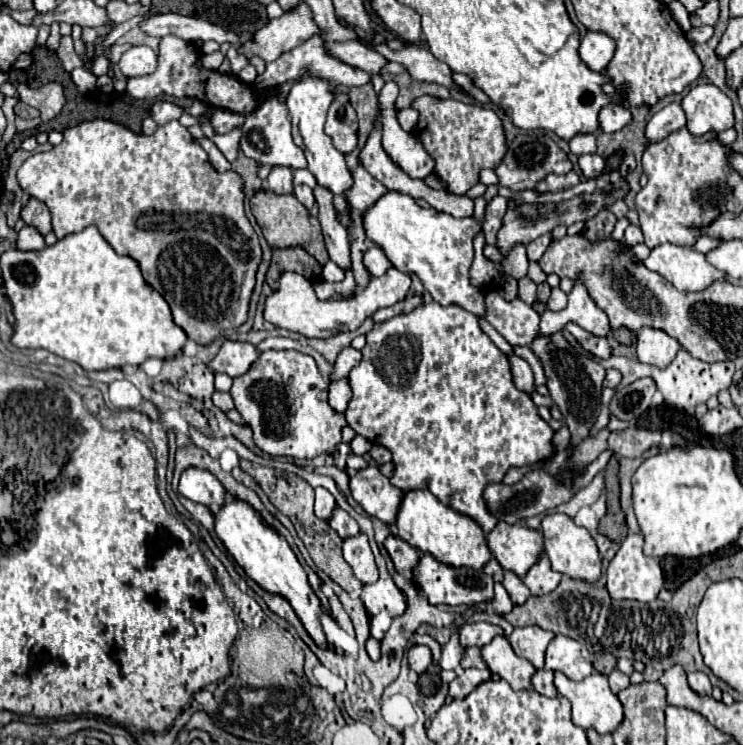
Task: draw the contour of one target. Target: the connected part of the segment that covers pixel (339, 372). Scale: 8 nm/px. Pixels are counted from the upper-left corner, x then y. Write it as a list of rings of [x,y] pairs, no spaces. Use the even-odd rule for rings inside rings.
[[[351,346],[343,348],[343,350],[339,352],[335,364],[333,364],[333,374],[335,374],[337,378],[347,378],[347,376],[349,376],[349,370],[351,370],[353,366],[357,366],[359,360],[361,360],[361,352],[359,352],[359,350],[355,350],[355,348],[351,348]]]

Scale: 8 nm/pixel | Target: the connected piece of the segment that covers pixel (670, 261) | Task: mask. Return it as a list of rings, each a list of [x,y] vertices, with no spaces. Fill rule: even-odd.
[[[659,244],[651,248],[651,254],[641,264],[673,282],[679,290],[691,292],[705,290],[725,276],[705,260],[705,254],[675,244]]]

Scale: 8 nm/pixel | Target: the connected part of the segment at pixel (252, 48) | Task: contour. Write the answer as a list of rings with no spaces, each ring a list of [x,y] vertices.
[[[301,4],[295,12],[283,14],[257,30],[245,46],[239,46],[239,54],[243,54],[249,62],[253,56],[259,56],[265,64],[269,64],[283,52],[297,48],[313,34],[321,34],[321,30],[315,24],[307,4]]]

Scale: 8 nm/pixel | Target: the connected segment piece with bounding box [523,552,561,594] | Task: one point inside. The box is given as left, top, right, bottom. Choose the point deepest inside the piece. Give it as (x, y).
(540, 579)

